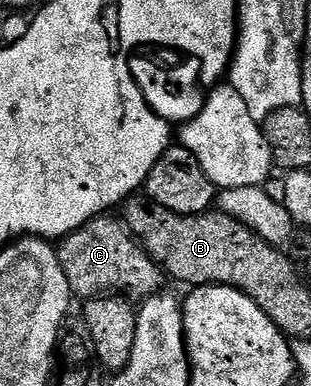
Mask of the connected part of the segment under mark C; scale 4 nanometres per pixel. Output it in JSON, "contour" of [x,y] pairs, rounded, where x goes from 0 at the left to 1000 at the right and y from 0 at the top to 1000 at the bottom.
{"contour":[[[357,562],[289,567],[270,588],[251,588],[186,632],[196,697],[209,697],[232,756],[251,772],[257,764],[267,780],[347,759],[457,780],[502,762],[531,725],[524,694],[447,637],[434,611],[379,565],[344,565]]]}

